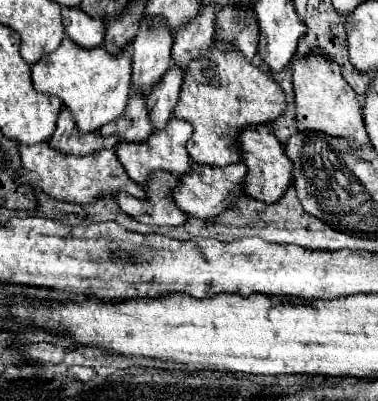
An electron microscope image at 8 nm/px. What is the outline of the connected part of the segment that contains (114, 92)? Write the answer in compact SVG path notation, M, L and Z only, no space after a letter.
M66 37L56 51L32 65L32 83L38 91L56 95L72 111L82 133L92 133L122 115L130 97L130 59L128 49L122 49L118 55L110 55L104 45L96 49L80 49L80 45Z

